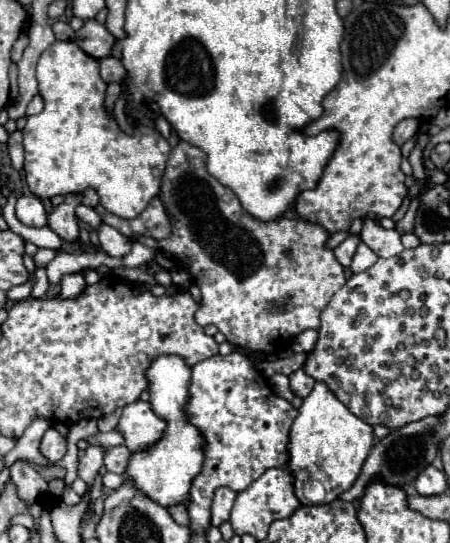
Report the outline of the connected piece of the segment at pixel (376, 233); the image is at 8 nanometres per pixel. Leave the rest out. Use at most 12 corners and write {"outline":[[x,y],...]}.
{"outline":[[363,217],[359,239],[377,257],[403,251],[401,235]]}

